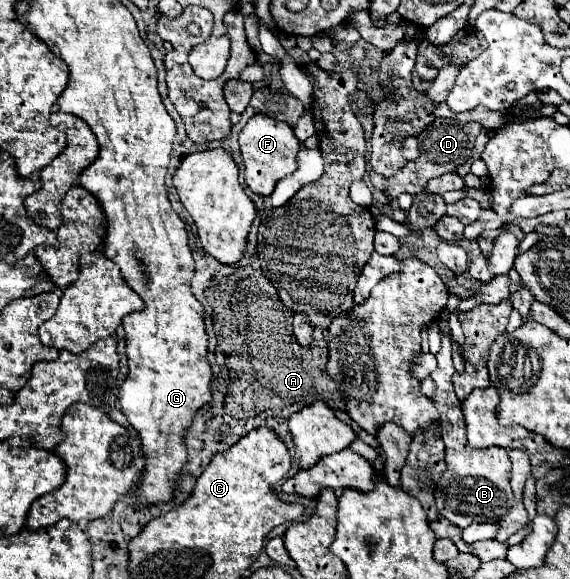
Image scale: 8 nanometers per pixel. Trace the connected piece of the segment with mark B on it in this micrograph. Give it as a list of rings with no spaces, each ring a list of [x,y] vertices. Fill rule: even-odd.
[[[442,334],[442,350],[438,352],[438,368],[430,374],[436,382],[436,394],[432,400],[440,410],[440,434],[446,446],[446,472],[440,476],[436,486],[436,506],[438,512],[448,518],[452,524],[466,528],[472,522],[500,522],[504,514],[512,508],[512,490],[510,490],[510,458],[504,448],[482,448],[476,450],[466,442],[466,424],[464,414],[460,410],[460,400],[452,390],[452,374],[456,372],[452,366],[450,352],[450,336]]]

